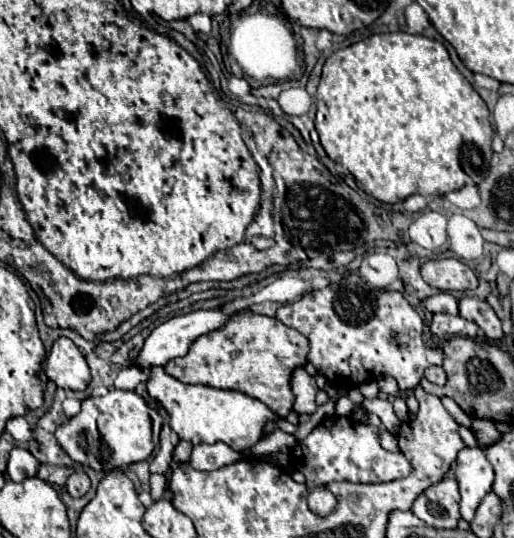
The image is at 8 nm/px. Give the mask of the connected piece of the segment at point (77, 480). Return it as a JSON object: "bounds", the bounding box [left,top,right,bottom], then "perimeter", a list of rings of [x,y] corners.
{"bounds":[66,472,90,498],"perimeter":[[[74,472],[72,476],[68,476],[68,482],[66,482],[66,490],[72,498],[80,498],[84,496],[88,490],[90,490],[90,480],[84,472]]]}

